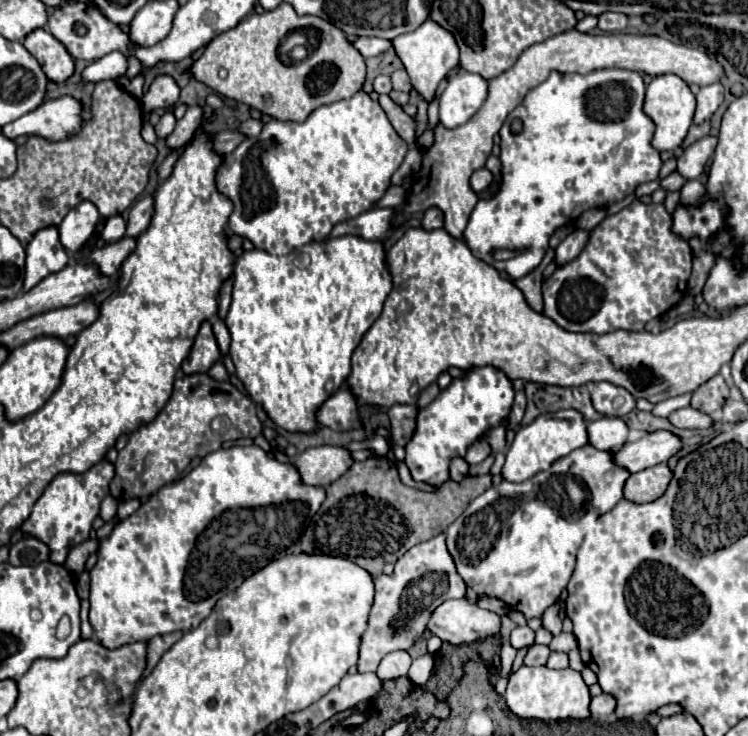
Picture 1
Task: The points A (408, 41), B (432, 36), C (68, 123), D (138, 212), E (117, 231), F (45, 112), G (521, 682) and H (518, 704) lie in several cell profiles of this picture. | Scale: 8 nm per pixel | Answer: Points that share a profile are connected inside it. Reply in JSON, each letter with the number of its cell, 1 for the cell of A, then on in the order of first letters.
{"A":1,"B":1,"C":2,"D":3,"E":4,"F":2,"G":5,"H":5}

